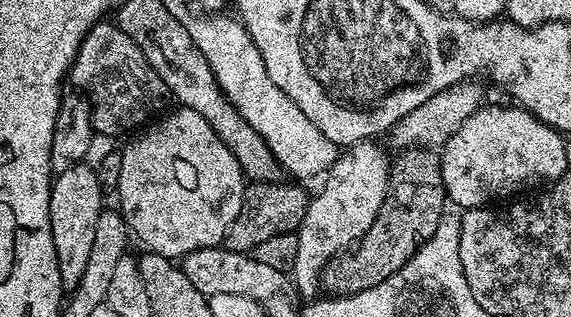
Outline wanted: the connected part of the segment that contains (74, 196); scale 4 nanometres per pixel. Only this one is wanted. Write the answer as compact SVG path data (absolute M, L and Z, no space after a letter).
M83 161L57 172L50 185L48 217L52 229L52 250L56 253L56 265L60 265L60 281L63 292L69 293L80 283L80 276L88 265L92 240L96 237L96 221L104 209L104 192L97 181L97 173L91 164Z

